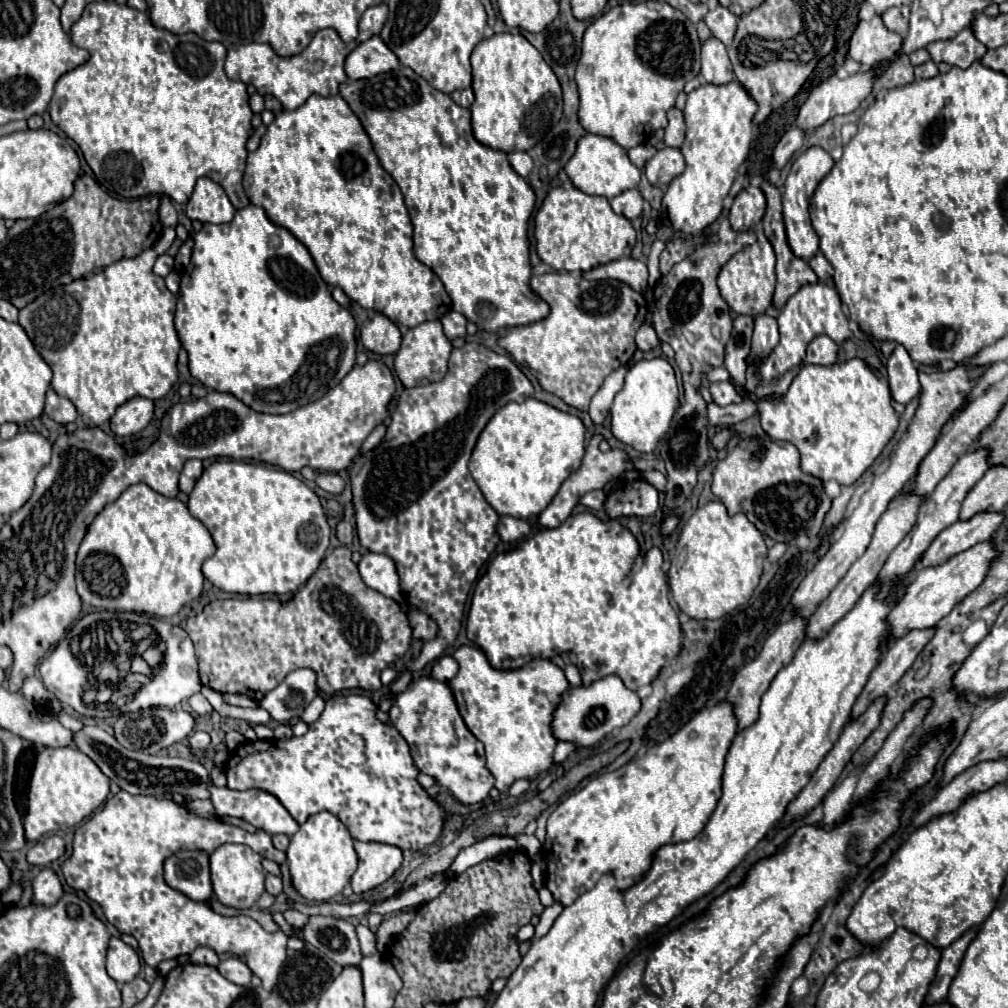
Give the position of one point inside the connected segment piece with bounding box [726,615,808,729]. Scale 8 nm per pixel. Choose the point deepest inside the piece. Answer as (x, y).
(752, 680)

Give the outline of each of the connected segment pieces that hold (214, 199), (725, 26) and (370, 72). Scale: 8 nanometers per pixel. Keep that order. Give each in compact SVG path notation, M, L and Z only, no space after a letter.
M200 177L186 205L186 215L192 221L220 225L220 223L230 223L236 215L236 209L216 181Z
M716 7L714 11L708 11L704 21L716 39L720 39L726 47L732 45L738 23L738 17L732 15L732 11L728 11L726 7Z
M374 35L372 39L360 43L344 63L344 71L348 79L370 79L380 73L388 73L400 67L398 57L386 47L386 43Z

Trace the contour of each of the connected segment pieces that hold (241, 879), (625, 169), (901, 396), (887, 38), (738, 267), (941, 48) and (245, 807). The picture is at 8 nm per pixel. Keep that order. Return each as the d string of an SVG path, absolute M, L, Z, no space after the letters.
M226 843L220 845L214 853L210 853L210 873L212 873L212 887L220 903L234 907L234 909L248 909L252 907L260 895L264 893L264 867L262 857L254 853L248 845L234 845Z
M586 133L578 141L576 153L566 163L564 171L580 191L588 195L600 195L606 199L614 199L616 195L634 189L640 183L640 171L628 159L628 151L622 145L618 145L614 139L604 135L594 135L594 133Z
M896 345L894 353L890 355L888 363L888 381L892 397L898 403L910 403L920 393L920 381L918 381L918 369L914 367L908 351L902 345Z
M880 17L870 21L860 21L852 39L848 55L862 65L876 65L884 59L896 55L902 47L902 37L894 31L888 31Z
M768 239L756 241L754 245L744 247L738 251L720 271L718 275L718 287L730 309L734 309L738 315L760 315L772 305L774 297L774 285L776 285L776 275L774 275L774 263L776 255Z
M972 29L960 31L954 39L930 43L926 49L936 63L944 61L948 65L956 65L962 69L970 67L974 61L982 59L986 53L986 47L976 39Z
M212 785L212 803L218 815L230 815L248 821L256 829L262 829L270 835L284 833L292 837L298 831L298 823L288 813L288 809L268 791L246 789L234 791L228 787Z

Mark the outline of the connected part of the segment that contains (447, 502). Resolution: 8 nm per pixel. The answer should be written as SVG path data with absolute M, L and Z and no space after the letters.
M466 343L464 347L452 351L444 379L402 391L384 439L370 453L358 457L350 469L360 545L368 551L384 553L394 559L408 603L432 615L440 627L440 635L434 641L428 641L412 663L404 665L410 673L422 671L430 661L436 661L456 639L468 593L480 567L500 542L496 527L498 514L468 475L468 463L476 441L500 407L512 401L522 403L532 397L532 393L532 383L510 357L494 353L480 343Z

